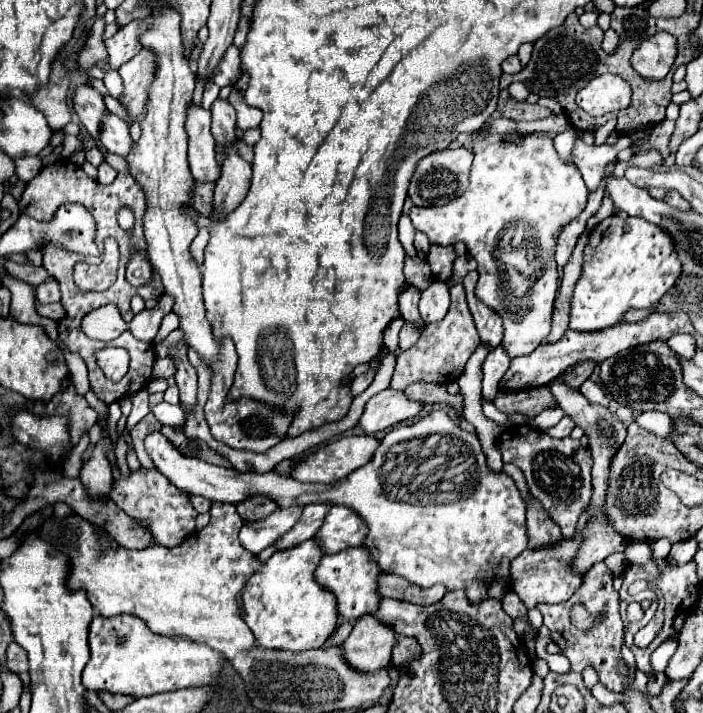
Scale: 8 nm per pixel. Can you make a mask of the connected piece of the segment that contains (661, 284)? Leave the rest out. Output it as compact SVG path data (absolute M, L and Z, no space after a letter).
M609 216L599 226L595 226L589 234L589 242L583 250L583 272L581 278L575 284L573 300L571 300L571 312L569 312L569 330L577 332L597 332L611 328L619 324L629 308L649 308L659 302L667 290L675 284L675 278L679 278L679 258L675 258L675 246L671 246L671 238L663 234L657 226L651 226L651 222L643 218L621 218L621 216Z

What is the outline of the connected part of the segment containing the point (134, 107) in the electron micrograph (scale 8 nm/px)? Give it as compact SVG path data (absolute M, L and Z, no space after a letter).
M141 50L131 62L119 68L123 78L123 92L119 102L129 112L129 120L135 122L143 112L143 102L147 102L147 82L151 82L151 74L155 74L155 58L151 58L149 50Z

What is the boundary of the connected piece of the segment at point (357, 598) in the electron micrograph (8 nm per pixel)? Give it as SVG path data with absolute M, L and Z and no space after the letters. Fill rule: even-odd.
M363 546L359 548L347 548L339 554L323 556L317 570L315 570L315 582L335 594L337 600L337 612L347 620L357 620L365 614L371 614L379 606L379 594L375 594L375 578L379 578L381 570L375 570L375 562L367 558L367 550Z

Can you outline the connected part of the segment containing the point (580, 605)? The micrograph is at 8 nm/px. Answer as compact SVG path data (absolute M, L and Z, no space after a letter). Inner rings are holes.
M593 564L589 574L583 576L579 590L563 604L537 606L545 618L545 626L551 630L553 642L557 642L563 654L571 662L573 672L583 672L587 666L595 666L595 672L603 686L611 692L621 692L623 678L617 672L621 662L623 620L619 616L619 594L613 590L613 576L605 564Z

